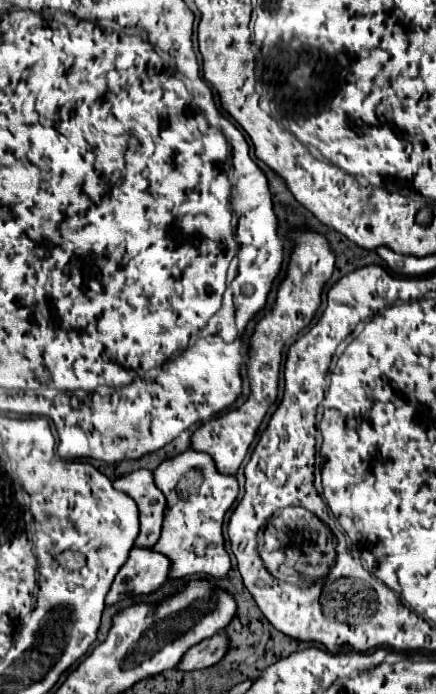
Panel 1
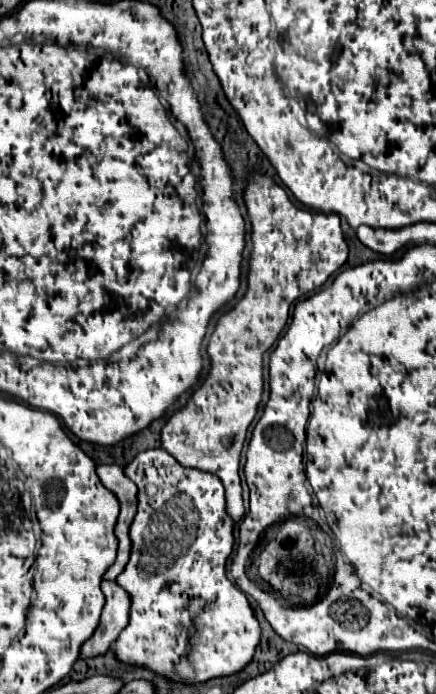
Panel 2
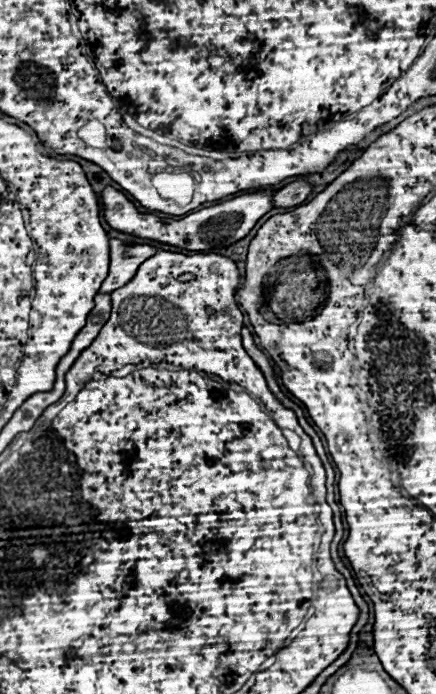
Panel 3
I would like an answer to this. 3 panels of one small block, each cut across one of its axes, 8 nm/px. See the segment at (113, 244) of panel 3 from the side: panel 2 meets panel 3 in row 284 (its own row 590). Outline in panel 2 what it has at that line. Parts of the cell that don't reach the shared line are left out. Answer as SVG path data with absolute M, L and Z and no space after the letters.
M102 582L102 592L106 602L102 608L100 624L96 632L80 648L80 658L84 660L106 654L112 642L128 624L128 608L130 608L128 594L116 582Z

